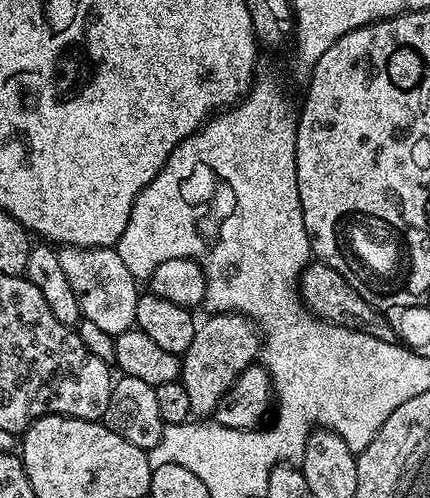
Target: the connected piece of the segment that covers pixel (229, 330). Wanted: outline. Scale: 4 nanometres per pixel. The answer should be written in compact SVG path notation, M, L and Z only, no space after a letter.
M216 313L208 318L208 321L198 322L193 343L189 343L181 357L181 380L196 418L210 418L239 373L256 364L261 353L260 334L248 318L239 313Z

